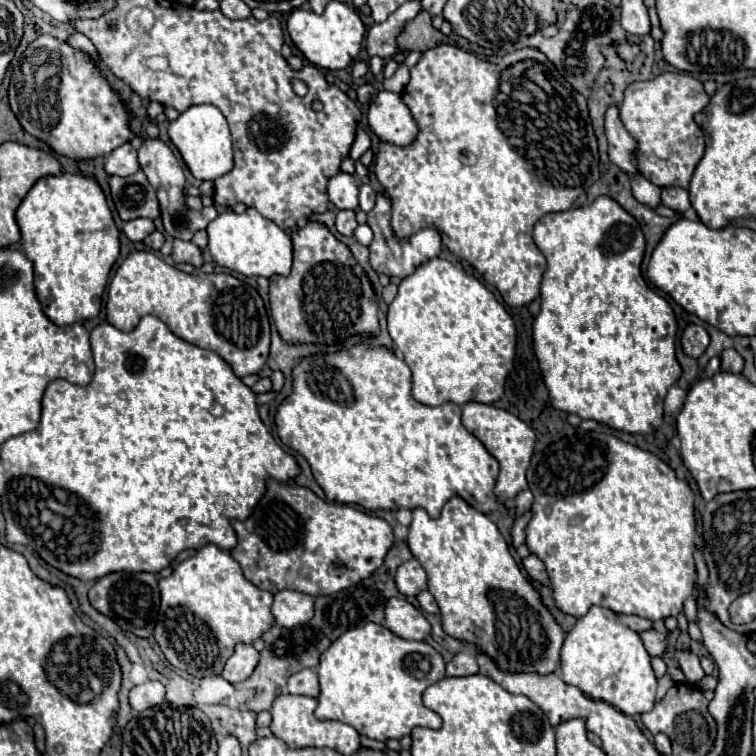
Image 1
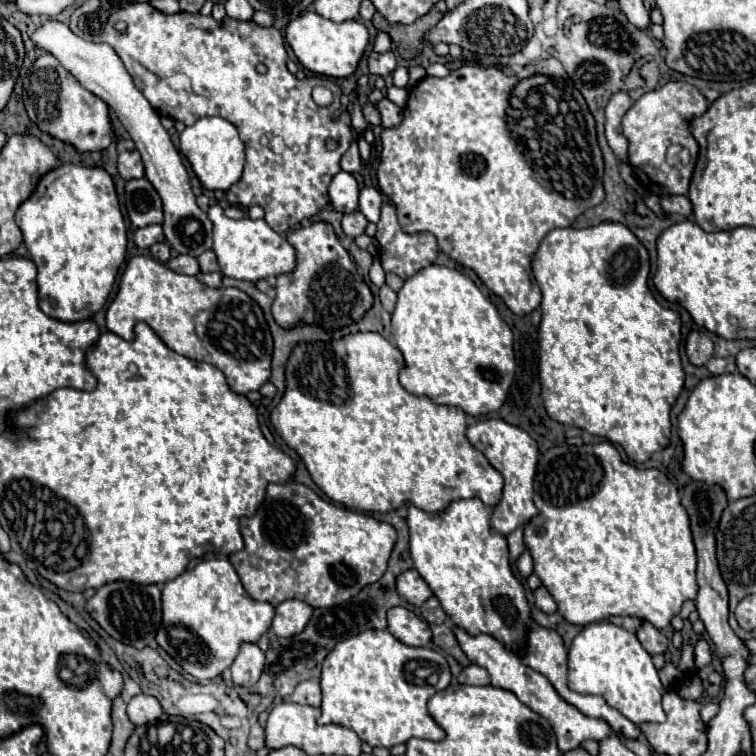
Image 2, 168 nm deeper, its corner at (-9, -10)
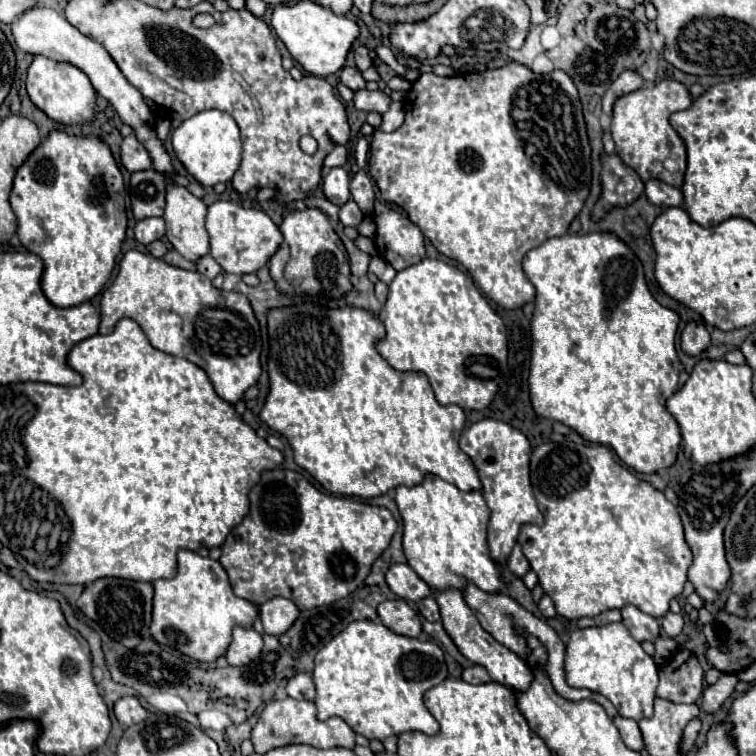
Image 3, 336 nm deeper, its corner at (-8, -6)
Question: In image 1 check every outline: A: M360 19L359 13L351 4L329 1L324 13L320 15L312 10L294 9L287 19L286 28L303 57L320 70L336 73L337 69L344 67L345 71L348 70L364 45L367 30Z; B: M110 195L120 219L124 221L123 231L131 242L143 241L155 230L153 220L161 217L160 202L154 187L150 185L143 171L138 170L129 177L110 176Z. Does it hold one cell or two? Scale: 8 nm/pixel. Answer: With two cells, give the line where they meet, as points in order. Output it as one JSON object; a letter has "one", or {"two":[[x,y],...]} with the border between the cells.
{"A":"one","B":{"two":[[153,219],[139,217],[125,222]]}}

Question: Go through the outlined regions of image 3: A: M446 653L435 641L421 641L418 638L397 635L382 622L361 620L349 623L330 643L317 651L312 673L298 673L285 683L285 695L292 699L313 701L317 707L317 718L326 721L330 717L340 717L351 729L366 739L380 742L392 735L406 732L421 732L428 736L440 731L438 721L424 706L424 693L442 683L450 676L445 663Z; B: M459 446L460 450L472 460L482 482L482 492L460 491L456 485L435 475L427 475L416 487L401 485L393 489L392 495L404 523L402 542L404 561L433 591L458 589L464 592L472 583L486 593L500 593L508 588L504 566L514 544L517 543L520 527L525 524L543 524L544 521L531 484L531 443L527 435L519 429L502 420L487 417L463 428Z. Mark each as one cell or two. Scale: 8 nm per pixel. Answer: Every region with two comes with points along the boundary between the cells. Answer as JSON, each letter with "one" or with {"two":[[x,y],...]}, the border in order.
{"A":{"two":[[312,673],[315,689],[314,701]]},"B":{"two":[[481,492],[489,511],[486,526],[488,550],[503,566]]}}

